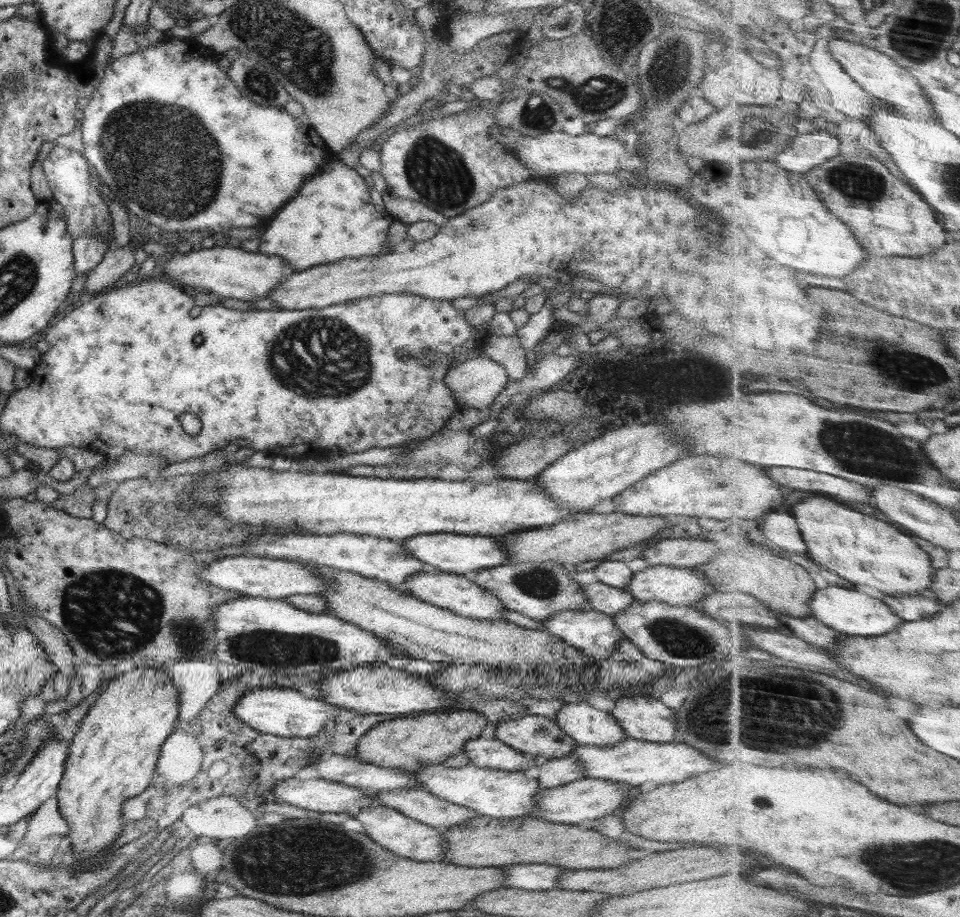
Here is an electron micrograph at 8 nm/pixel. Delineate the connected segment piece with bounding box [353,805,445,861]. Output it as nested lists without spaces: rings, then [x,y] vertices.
[[[382,805],[368,807],[354,813],[355,817],[365,827],[365,835],[374,842],[381,844],[390,852],[410,860],[417,861],[438,861],[443,855],[445,839],[443,831],[428,826],[412,817],[404,816],[401,812]]]

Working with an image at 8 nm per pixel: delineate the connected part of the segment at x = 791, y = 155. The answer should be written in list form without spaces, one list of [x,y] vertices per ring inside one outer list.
[[[818,130],[810,134],[798,135],[775,160],[782,168],[803,174],[838,156],[840,146],[842,142],[838,136]]]

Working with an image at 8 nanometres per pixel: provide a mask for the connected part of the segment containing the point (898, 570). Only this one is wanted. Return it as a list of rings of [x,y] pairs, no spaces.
[[[808,498],[794,506],[794,516],[804,534],[811,560],[852,583],[867,584],[888,595],[919,595],[924,586],[928,589],[935,583],[937,568],[933,565],[930,553],[922,550],[912,536],[896,530],[884,520],[866,516],[864,512],[838,504],[830,498]]]

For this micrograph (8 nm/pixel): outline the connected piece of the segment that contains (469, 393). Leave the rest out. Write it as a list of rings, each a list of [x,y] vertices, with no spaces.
[[[478,357],[467,359],[465,362],[458,364],[456,368],[451,367],[447,371],[445,383],[449,389],[452,389],[452,394],[459,410],[475,408],[480,411],[493,404],[496,396],[506,388],[508,380],[507,372],[503,366],[500,366],[491,358]]]

